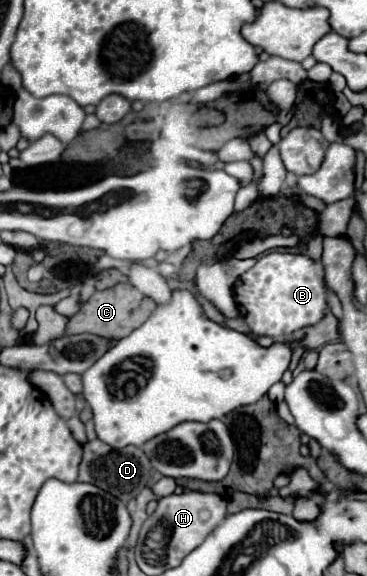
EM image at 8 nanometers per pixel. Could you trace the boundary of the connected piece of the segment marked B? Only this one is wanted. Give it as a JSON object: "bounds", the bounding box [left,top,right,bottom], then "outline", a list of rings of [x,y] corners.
{"bounds":[234,251,328,339],"outline":[[[270,251],[256,259],[256,265],[248,269],[234,283],[234,299],[240,315],[256,335],[282,339],[298,329],[316,325],[328,311],[324,265],[308,255],[292,255]]]}

